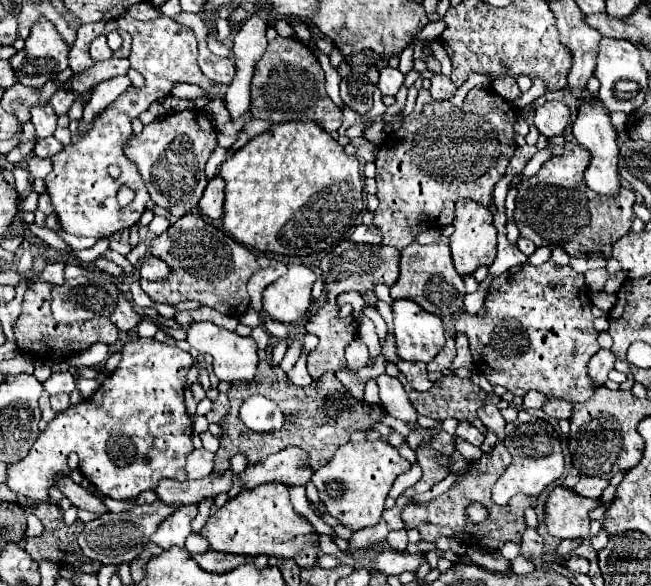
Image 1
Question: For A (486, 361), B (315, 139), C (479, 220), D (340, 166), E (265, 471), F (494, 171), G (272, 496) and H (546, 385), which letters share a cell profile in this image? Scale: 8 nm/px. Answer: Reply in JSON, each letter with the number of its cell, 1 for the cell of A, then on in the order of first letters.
{"A":1,"B":2,"C":3,"D":2,"E":4,"F":5,"G":6,"H":1}

